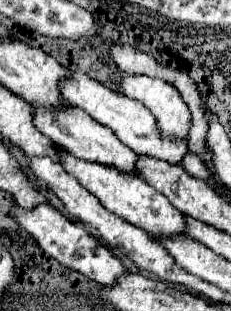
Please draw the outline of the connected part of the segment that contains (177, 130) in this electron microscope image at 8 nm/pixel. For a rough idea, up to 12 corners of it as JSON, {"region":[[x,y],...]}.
{"region":[[113,73],[121,95],[141,101],[159,131],[183,139],[191,111],[163,79]]}

